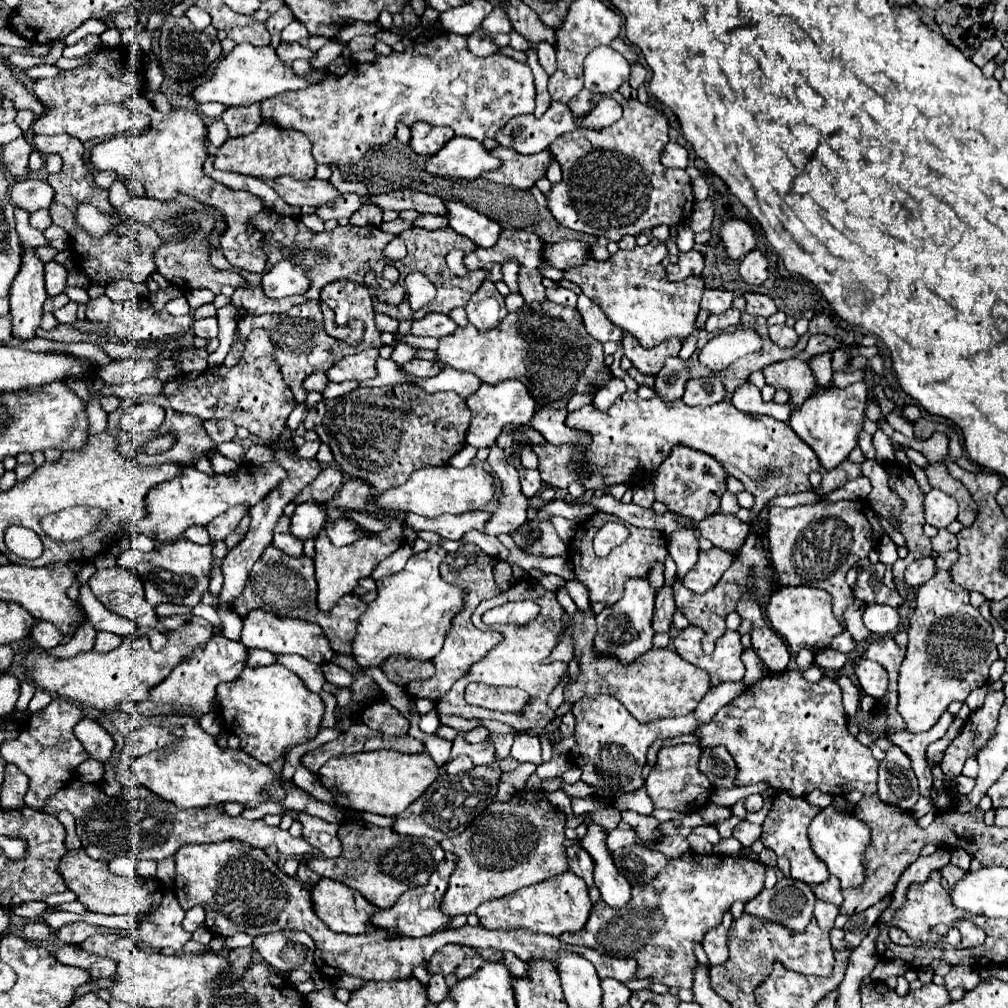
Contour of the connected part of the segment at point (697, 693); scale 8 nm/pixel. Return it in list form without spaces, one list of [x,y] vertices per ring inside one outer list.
[[[594,613],[582,615],[582,625],[574,627],[574,657],[580,663],[580,675],[572,687],[564,691],[564,699],[574,703],[590,693],[606,693],[614,695],[618,701],[624,703],[624,707],[642,723],[650,723],[656,719],[666,717],[678,717],[688,715],[696,709],[696,705],[704,699],[704,695],[710,691],[710,679],[706,671],[700,671],[698,667],[686,663],[676,655],[676,651],[670,649],[650,649],[644,653],[638,661],[630,665],[620,665],[616,659],[610,657],[598,657],[592,649],[592,639],[596,633]]]

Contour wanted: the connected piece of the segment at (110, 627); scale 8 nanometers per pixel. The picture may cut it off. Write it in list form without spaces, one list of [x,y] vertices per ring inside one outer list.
[[[84,583],[80,587],[80,595],[78,595],[78,601],[80,605],[84,607],[86,611],[86,617],[88,621],[92,623],[94,631],[108,631],[108,633],[116,633],[120,637],[126,637],[126,635],[132,635],[136,625],[130,621],[130,619],[124,619],[120,615],[114,615],[110,611],[106,611],[106,607],[94,597],[94,593],[90,591],[88,583]]]

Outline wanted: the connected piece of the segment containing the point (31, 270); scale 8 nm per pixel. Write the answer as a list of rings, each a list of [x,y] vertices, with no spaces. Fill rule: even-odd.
[[[24,249],[24,265],[10,289],[10,315],[12,315],[12,335],[20,341],[28,341],[36,337],[36,329],[42,325],[42,303],[48,297],[44,289],[44,263],[36,259],[34,249]]]

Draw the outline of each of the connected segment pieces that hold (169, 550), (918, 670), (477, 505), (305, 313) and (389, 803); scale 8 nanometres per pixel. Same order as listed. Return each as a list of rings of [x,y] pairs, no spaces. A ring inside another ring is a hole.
[[[178,539],[150,553],[142,553],[138,549],[118,553],[118,565],[130,569],[144,583],[148,603],[168,601],[182,605],[182,595],[204,595],[214,569],[212,561],[212,545],[196,545],[188,539]]]
[[[938,571],[928,583],[924,583],[918,589],[916,609],[912,613],[910,629],[908,629],[910,641],[898,677],[898,711],[908,725],[906,731],[920,733],[932,729],[952,701],[966,701],[970,691],[988,683],[988,669],[992,661],[998,659],[998,651],[992,641],[990,625],[972,619],[972,613],[978,613],[978,609],[970,605],[968,591],[956,585],[948,575],[948,571]]]
[[[442,465],[414,471],[404,485],[392,487],[386,493],[376,493],[376,503],[380,505],[380,509],[386,511],[398,511],[398,513],[412,511],[422,517],[440,517],[484,509],[494,497],[496,497],[496,477],[484,471],[482,467],[468,465],[464,469],[456,469],[452,465]]]
[[[312,299],[302,303],[302,305],[292,307],[286,313],[278,313],[278,315],[248,315],[248,317],[238,321],[238,329],[242,333],[242,339],[238,343],[232,343],[232,349],[226,355],[224,365],[234,367],[242,359],[246,335],[250,335],[254,329],[266,329],[270,339],[272,339],[272,343],[274,343],[274,357],[276,357],[276,361],[280,365],[284,381],[292,389],[297,403],[304,403],[306,400],[307,393],[304,391],[302,381],[310,373],[328,371],[334,363],[344,359],[344,343],[340,343],[340,339],[332,339],[324,331],[324,319],[322,319],[320,303],[312,301]]]
[[[370,751],[354,755],[338,755],[328,759],[320,771],[320,783],[330,789],[342,807],[354,811],[370,811],[378,815],[400,815],[404,807],[414,803],[428,785],[438,777],[438,765],[430,755],[398,753],[398,751]]]

